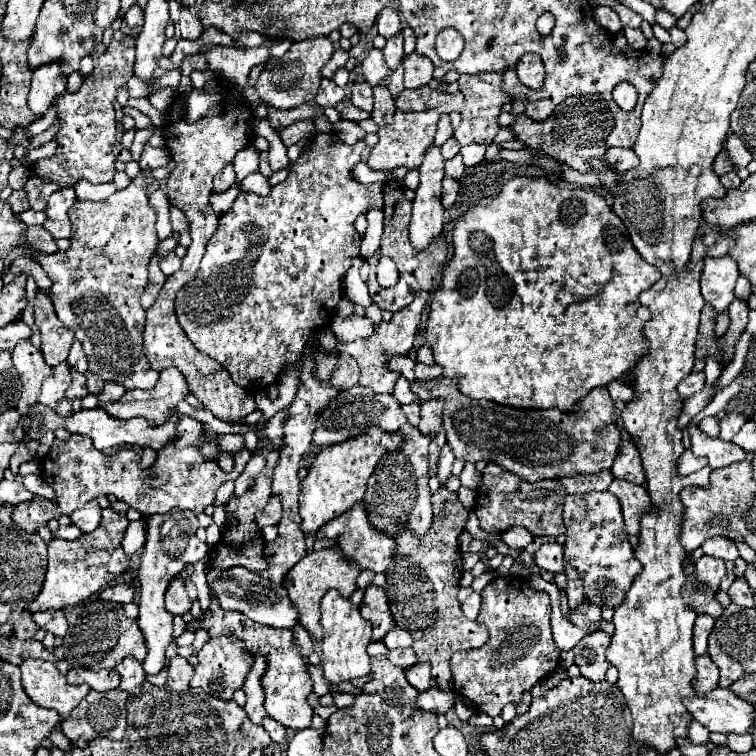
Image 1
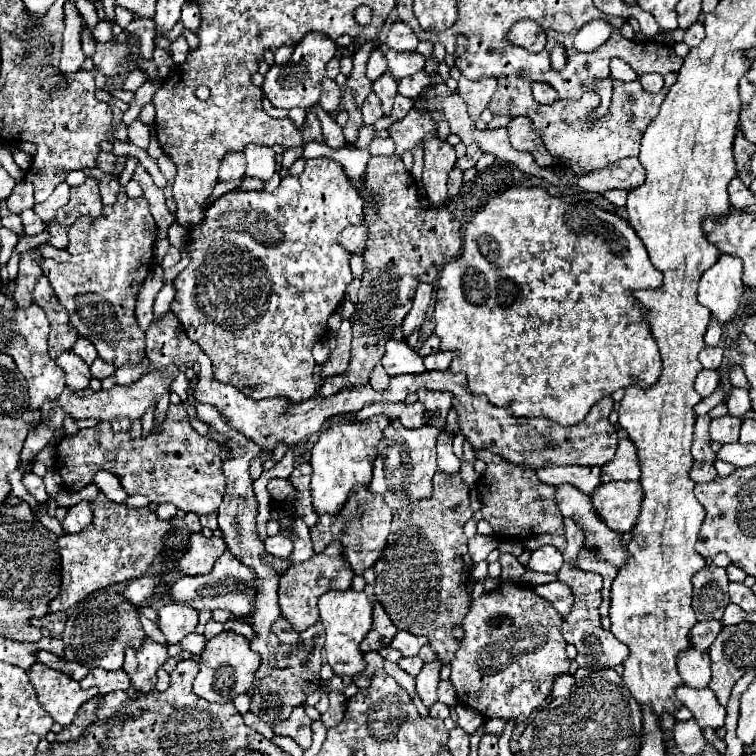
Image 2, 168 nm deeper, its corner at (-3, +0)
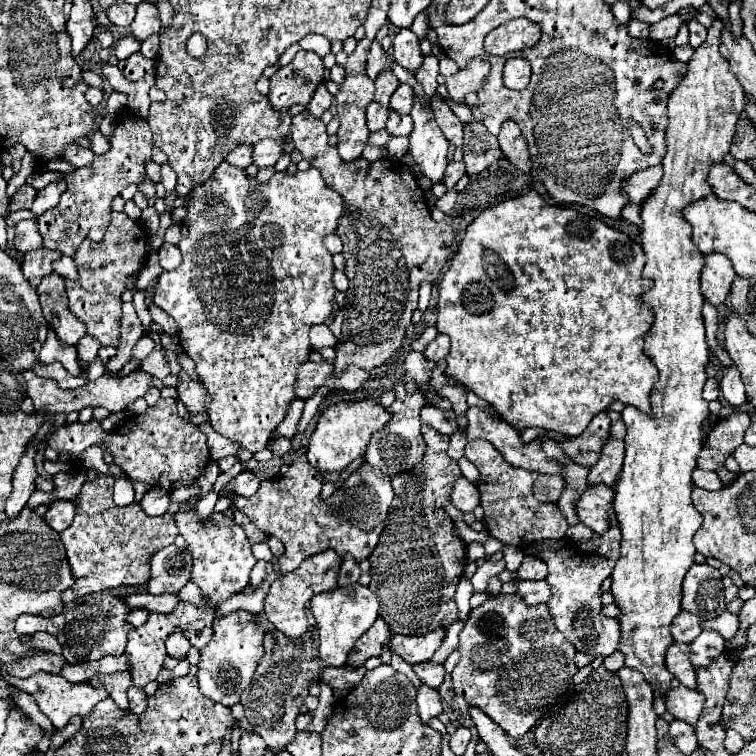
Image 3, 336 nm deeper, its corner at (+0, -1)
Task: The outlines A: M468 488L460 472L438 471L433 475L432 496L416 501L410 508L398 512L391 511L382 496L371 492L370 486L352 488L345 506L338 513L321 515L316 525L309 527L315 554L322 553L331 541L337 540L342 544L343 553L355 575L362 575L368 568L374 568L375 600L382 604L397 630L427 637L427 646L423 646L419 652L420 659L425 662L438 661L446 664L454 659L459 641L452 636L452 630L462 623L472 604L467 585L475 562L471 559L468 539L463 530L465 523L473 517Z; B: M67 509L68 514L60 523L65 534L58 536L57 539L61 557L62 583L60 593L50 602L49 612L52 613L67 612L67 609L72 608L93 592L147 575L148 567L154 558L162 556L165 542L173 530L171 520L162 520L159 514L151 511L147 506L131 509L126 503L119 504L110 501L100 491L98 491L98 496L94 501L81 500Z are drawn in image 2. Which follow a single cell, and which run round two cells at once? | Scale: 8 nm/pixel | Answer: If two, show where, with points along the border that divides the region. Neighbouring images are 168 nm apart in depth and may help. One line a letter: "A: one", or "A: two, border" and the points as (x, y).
A: two, border (393, 512), (388, 538), (373, 566)
B: two, border (89, 502), (91, 511), (89, 523), (77, 532), (65, 534)

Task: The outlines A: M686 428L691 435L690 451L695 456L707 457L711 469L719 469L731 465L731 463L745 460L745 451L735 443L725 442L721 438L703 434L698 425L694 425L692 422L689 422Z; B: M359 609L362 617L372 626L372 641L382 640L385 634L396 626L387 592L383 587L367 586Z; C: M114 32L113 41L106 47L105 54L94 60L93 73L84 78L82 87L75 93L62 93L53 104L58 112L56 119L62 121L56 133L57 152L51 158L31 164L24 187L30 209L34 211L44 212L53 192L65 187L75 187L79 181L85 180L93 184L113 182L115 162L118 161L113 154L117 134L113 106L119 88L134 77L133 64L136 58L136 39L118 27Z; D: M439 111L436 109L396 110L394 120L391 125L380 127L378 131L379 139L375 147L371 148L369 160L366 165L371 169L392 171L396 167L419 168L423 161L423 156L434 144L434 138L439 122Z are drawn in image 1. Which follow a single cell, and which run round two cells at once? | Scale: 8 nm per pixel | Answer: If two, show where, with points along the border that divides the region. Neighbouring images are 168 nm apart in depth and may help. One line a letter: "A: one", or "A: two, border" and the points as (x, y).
A: one
B: one
C: one
D: one

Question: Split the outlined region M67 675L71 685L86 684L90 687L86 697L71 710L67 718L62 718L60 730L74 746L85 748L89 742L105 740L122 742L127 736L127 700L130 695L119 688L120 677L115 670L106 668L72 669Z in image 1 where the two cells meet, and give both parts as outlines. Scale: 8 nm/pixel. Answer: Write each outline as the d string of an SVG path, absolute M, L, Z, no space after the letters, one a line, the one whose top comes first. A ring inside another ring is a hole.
M106 668L93 669L72 669L67 675L67 680L71 685L86 684L90 690L109 691L119 688L120 677L115 670Z
M120 688L109 691L89 690L86 697L71 710L67 718L62 718L60 730L74 746L85 748L89 742L105 740L122 742L127 736L127 700L130 695Z

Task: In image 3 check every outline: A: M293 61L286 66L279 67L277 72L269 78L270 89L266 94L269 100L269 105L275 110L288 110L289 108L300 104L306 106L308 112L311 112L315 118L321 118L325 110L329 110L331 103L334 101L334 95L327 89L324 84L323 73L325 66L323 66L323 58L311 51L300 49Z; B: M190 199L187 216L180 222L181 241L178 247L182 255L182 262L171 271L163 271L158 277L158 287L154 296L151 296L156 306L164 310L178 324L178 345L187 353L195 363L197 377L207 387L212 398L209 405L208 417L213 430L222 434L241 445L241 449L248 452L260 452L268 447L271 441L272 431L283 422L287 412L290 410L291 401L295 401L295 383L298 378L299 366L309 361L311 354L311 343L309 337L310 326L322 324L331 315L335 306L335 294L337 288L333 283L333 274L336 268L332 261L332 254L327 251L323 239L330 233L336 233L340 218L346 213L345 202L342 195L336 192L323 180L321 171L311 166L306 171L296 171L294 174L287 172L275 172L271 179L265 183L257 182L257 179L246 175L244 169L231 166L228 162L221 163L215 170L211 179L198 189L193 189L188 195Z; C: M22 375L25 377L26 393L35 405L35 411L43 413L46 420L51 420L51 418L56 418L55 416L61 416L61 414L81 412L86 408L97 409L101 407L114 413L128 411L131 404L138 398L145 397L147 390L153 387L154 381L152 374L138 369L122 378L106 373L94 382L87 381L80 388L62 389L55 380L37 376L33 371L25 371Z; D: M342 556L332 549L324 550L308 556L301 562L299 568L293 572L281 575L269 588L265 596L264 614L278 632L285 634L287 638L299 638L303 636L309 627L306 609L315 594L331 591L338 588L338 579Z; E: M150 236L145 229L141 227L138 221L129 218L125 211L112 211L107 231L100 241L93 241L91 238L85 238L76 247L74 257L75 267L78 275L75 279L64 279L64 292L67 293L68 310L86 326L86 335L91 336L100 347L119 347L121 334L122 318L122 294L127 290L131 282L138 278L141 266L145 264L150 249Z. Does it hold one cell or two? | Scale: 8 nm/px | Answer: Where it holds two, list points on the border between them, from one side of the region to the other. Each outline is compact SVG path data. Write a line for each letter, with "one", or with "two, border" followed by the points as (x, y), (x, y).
A: two, border (323, 81), (314, 89), (312, 97), (306, 106)
B: one
C: one
D: one
E: one

